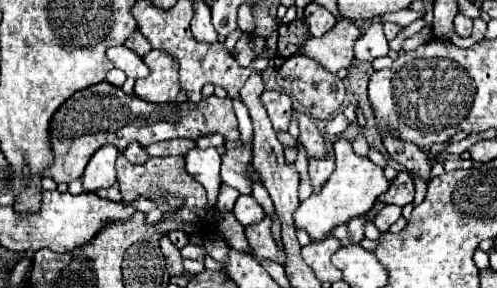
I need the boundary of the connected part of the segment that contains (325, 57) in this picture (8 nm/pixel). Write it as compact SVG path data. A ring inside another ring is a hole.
M340 19L336 27L322 35L322 37L310 37L300 53L316 59L320 65L324 65L330 73L336 73L342 67L348 67L354 59L354 43L364 35L364 29L356 27L356 23L348 19Z

